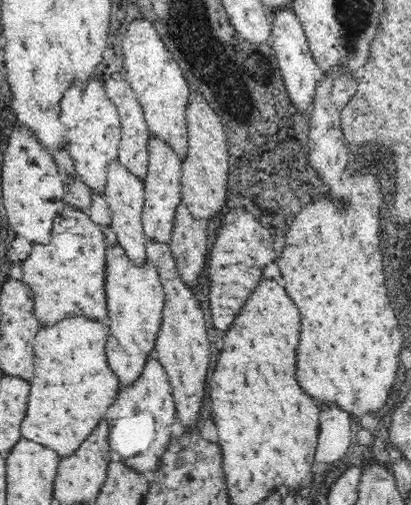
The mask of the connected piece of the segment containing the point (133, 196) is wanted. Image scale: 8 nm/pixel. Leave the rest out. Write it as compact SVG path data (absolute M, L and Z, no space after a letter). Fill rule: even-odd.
M118 158L111 159L107 163L106 185L103 190L105 200L112 213L111 226L115 229L116 240L121 243L129 259L145 261L146 258L146 234L142 225L142 208L144 207L144 181L131 173Z

